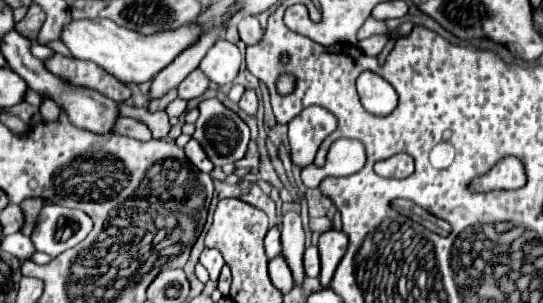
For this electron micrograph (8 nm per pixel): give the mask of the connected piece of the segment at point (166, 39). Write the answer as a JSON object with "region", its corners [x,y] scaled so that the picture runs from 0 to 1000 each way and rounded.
{"region":[[[144,63],[118,83],[110,109],[110,135],[129,162],[133,188],[151,201],[169,201],[184,215],[195,241],[214,254],[225,274],[265,274],[287,254],[306,215],[313,215],[335,162],[354,149],[361,116],[368,116],[376,96],[365,83],[339,83],[339,96],[324,102],[302,102],[287,116],[258,116],[243,96],[228,96],[199,63]]]}

